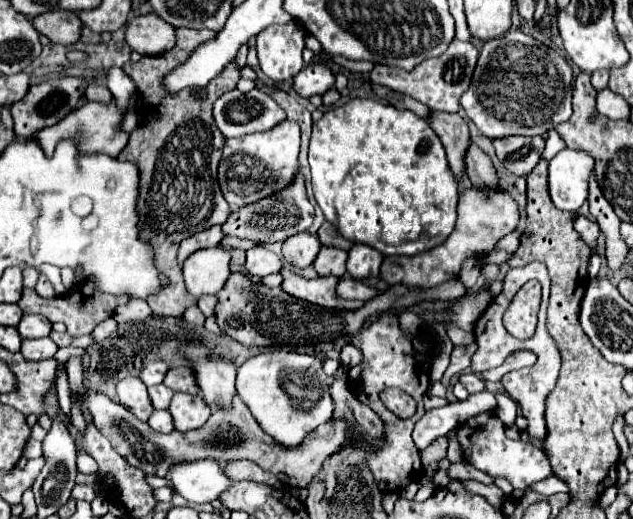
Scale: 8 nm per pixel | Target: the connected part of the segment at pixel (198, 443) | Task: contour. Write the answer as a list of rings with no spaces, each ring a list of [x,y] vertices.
[[[70,388],[70,398],[78,398],[82,408],[88,410],[92,416],[94,426],[110,440],[112,448],[122,454],[130,464],[140,468],[144,474],[156,474],[156,476],[166,476],[170,464],[174,460],[204,460],[212,458],[216,462],[226,462],[226,460],[252,460],[256,462],[262,470],[274,472],[284,484],[292,488],[306,488],[312,478],[320,472],[324,460],[330,456],[342,452],[346,446],[350,446],[350,426],[346,420],[330,418],[326,424],[318,426],[314,432],[306,436],[306,442],[286,448],[280,442],[276,442],[270,434],[266,434],[260,424],[254,420],[250,414],[248,406],[234,396],[234,412],[212,412],[208,422],[192,432],[170,432],[170,434],[158,434],[154,432],[146,422],[140,422],[134,414],[130,414],[124,406],[118,402],[110,400],[106,394],[82,388],[82,392],[76,392]]]

